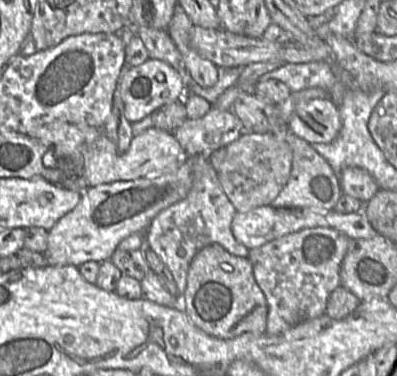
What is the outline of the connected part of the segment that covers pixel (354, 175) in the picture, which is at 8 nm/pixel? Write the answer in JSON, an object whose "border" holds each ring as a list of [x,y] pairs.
{"border":[[[348,167],[338,174],[342,194],[367,203],[380,189],[371,175],[364,169]]]}

